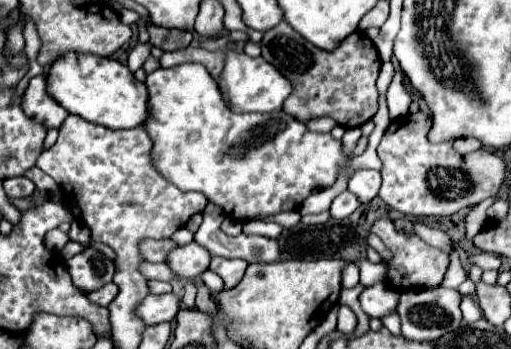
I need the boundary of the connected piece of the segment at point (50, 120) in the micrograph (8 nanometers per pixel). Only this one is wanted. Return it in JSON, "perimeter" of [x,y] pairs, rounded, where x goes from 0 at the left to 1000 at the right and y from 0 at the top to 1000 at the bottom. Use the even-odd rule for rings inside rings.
{"perimeter":[[[72,215],[57,232],[45,284],[41,312],[61,335],[65,347],[84,352],[88,370],[115,370],[123,341],[131,341],[131,312],[112,301],[88,261],[88,221]]]}

